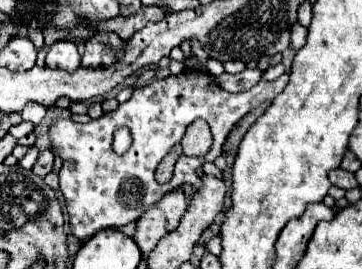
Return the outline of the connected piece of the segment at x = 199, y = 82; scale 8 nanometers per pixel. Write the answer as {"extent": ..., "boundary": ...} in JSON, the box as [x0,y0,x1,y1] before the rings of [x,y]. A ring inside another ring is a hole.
{"extent":[49,68,289,242],"boundary":[[[187,68],[177,76],[169,74],[167,78],[159,78],[147,86],[137,88],[125,104],[119,104],[117,110],[89,120],[87,124],[77,124],[71,118],[55,120],[49,128],[51,150],[63,160],[59,182],[67,202],[69,226],[75,238],[85,242],[103,228],[135,222],[149,206],[163,198],[163,194],[183,184],[191,184],[195,190],[199,190],[199,186],[203,184],[197,170],[201,170],[205,162],[213,162],[215,158],[219,158],[233,126],[259,104],[271,102],[279,92],[283,92],[287,82],[289,74],[283,74],[271,82],[261,80],[247,92],[231,94],[223,90],[209,72]],[[195,118],[207,120],[211,128],[213,146],[209,154],[203,158],[187,158],[181,154],[177,158],[173,178],[167,184],[159,184],[153,178],[155,168],[171,152],[171,148],[181,142],[187,126]],[[121,126],[129,128],[133,136],[133,144],[123,156],[113,152],[113,134]]]}

